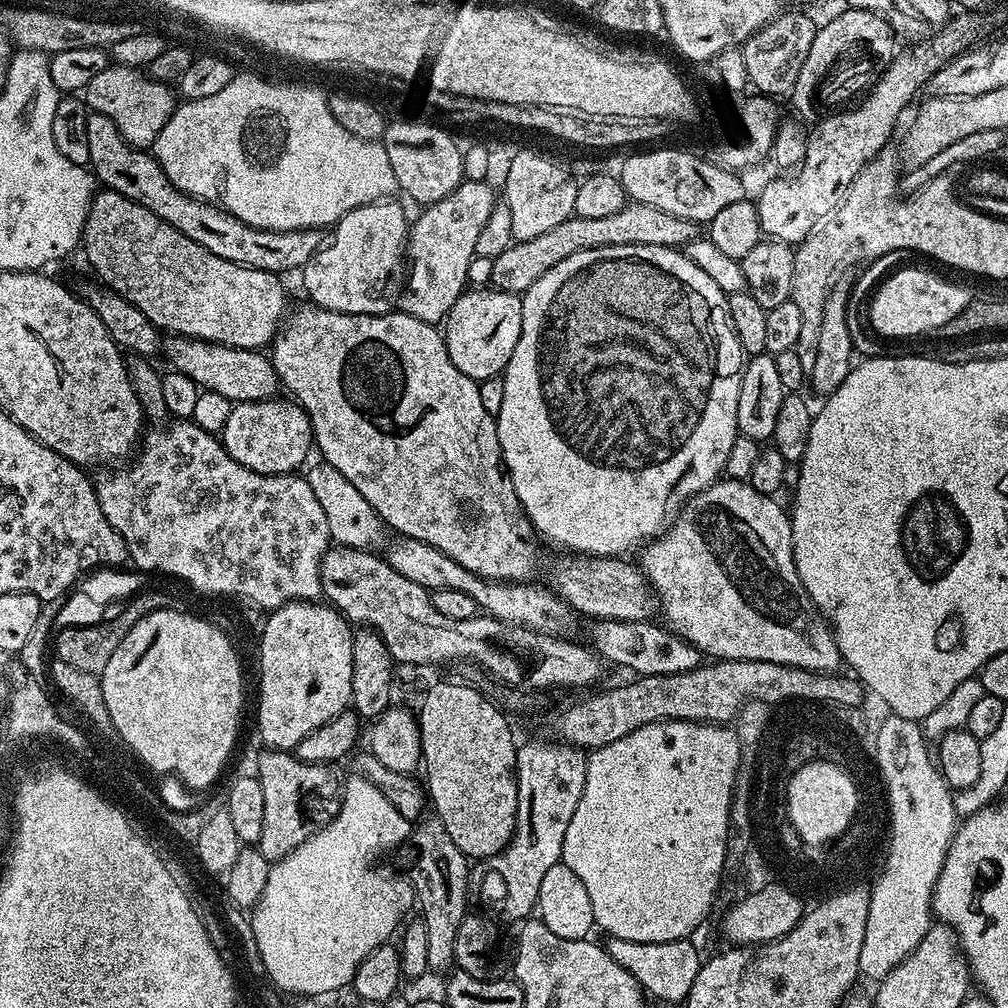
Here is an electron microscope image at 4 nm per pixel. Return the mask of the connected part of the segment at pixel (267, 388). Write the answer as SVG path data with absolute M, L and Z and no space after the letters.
M169 335L162 344L162 356L169 360L177 372L186 374L197 388L222 394L233 402L241 404L251 400L271 400L281 391L282 385L274 370L271 359L263 351L254 348L235 348L189 336Z

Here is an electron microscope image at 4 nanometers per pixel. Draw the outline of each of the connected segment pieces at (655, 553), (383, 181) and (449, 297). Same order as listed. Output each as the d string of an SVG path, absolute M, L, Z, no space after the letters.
M721 478L709 488L704 488L683 505L677 520L671 521L670 527L663 536L657 536L643 549L644 564L642 571L648 583L654 589L658 601L658 612L669 632L680 636L687 644L692 644L701 654L716 660L761 660L762 662L778 662L789 664L795 668L805 668L811 672L835 673L841 667L840 651L836 645L836 636L827 620L816 611L815 604L806 594L802 582L798 578L798 570L794 566L794 550L792 549L792 522L789 513L779 504L779 499L754 490L751 483L731 478Z
M241 71L236 74L218 94L177 103L176 109L172 111L172 117L166 122L166 126L162 126L158 134L154 155L156 161L162 166L166 178L170 178L170 182L178 191L188 196L195 196L197 200L216 204L219 208L226 209L234 218L250 226L275 232L289 232L303 228L327 229L335 225L336 221L341 220L350 210L391 197L397 191L394 166L390 166L390 157L386 154L383 143L356 138L354 134L350 134L350 130L344 129L338 123L338 118L330 114L328 96L325 93L320 93L316 88L307 88L304 84L267 84L262 77L255 76L252 72L242 73Z
M463 179L446 198L427 205L420 217L411 221L406 245L408 281L400 296L399 311L410 314L427 324L439 325L449 310L466 291L468 271L473 271L478 233L498 201L489 181Z

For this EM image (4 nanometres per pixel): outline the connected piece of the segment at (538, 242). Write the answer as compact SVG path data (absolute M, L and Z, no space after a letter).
M625 203L622 210L609 214L606 218L582 218L573 214L566 222L558 222L546 234L538 234L538 238L517 240L502 254L491 257L490 273L492 272L491 287L498 292L514 292L522 294L550 266L558 266L562 258L570 258L570 254L582 250L594 250L598 246L666 246L681 249L691 240L697 239L698 224L686 218L675 217L655 206Z

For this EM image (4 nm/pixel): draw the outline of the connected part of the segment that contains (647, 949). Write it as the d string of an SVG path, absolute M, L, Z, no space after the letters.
M611 938L607 941L606 947L610 958L614 958L618 966L627 970L651 999L653 996L654 999L661 1000L664 1004L679 1006L686 998L686 994L690 994L690 986L694 986L694 978L702 963L702 955L700 956L699 950L691 944L692 942L688 938L674 942L626 942L622 938Z

